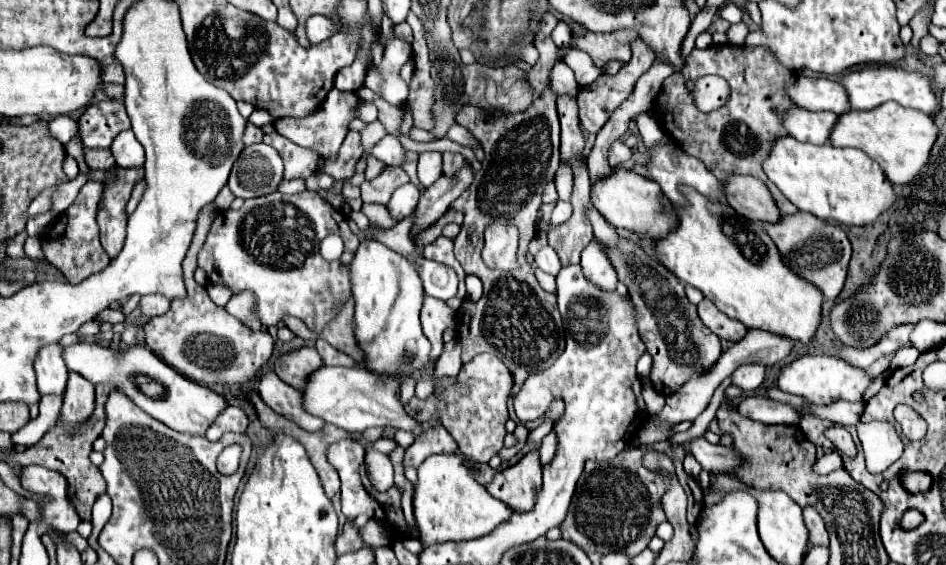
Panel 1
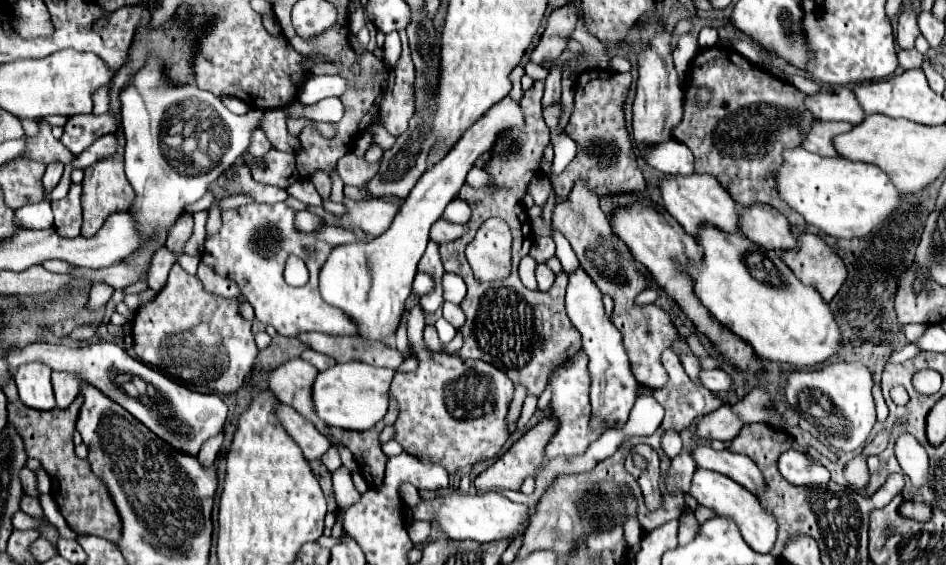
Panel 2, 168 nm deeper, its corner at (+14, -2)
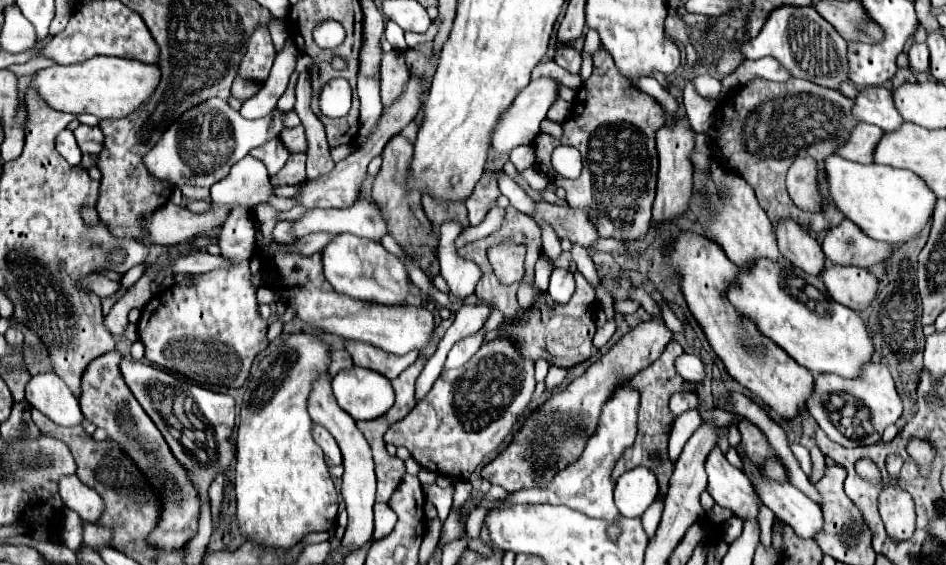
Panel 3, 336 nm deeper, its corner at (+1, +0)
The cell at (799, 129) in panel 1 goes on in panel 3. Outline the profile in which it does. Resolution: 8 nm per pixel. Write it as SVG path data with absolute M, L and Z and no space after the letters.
M859 123L853 127L849 133L849 139L845 145L841 145L835 153L841 155L843 159L857 161L857 163L873 163L873 149L879 137L883 135L883 129L869 125L869 123Z

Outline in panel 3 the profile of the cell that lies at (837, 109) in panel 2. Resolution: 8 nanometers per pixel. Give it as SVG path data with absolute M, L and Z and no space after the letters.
M863 87L853 99L853 117L863 123L873 123L883 131L893 131L903 123L903 117L891 103L891 91L885 87Z

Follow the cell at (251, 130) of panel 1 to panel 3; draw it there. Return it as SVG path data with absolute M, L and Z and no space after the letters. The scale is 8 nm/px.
M303 125L295 127L295 129L283 129L279 139L283 141L283 145L287 147L287 151L291 153L299 153L305 151L305 135L303 135Z

